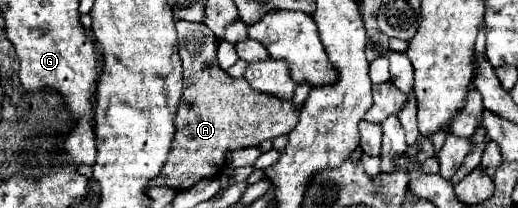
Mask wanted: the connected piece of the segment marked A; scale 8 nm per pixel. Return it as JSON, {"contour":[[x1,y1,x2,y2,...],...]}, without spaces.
{"contour":[[177,21,175,25,183,63,183,99,175,117,177,133,169,161,151,185,167,185,185,191,199,181,215,177,225,167,229,153,289,133,299,121,301,105,295,105,293,99,259,93,245,77,235,79,223,71,217,63,217,37,205,23]]}

